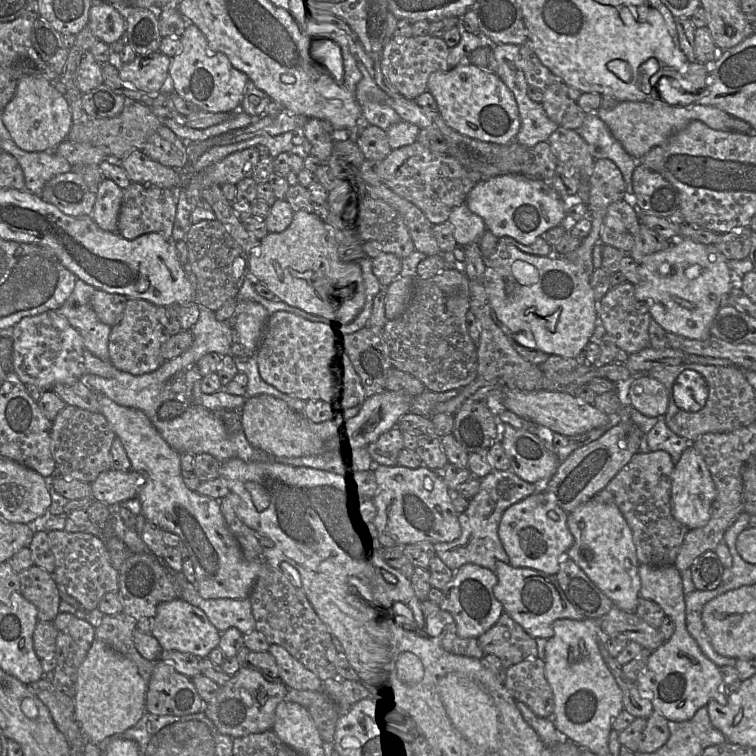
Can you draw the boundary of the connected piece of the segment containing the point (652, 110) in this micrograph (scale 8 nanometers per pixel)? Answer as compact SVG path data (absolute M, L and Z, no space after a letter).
M662 99L643 102L620 101L612 109L600 107L595 114L604 121L613 136L622 144L627 153L635 159L639 159L651 148L663 143L693 120L699 120L715 130L740 133L753 132L750 124L715 106L696 103L686 106L673 106Z

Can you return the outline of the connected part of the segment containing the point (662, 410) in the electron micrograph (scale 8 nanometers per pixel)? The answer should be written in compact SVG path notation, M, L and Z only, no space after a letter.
M648 375L633 376L628 392L632 407L647 417L665 415L669 403L666 387Z

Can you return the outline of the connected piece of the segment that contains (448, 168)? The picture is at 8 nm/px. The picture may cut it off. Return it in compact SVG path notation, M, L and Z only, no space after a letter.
M418 141L391 149L381 167L381 182L418 207L433 225L448 221L453 208L465 202L479 180L478 174L466 169L456 158L434 153Z

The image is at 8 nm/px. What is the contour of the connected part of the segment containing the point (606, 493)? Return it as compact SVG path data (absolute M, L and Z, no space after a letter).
M639 451L594 497L598 501L617 505L624 514L632 530L636 554L641 564L674 565L684 537L690 530L672 514L671 487L674 467L675 463L665 451Z

